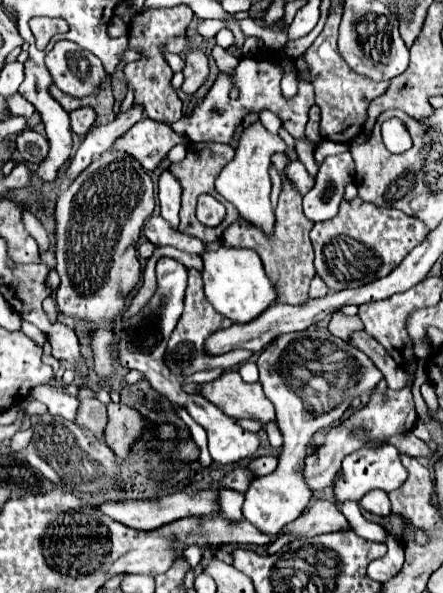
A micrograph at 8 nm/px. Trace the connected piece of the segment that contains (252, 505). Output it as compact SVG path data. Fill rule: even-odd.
M306 329L276 337L260 353L258 369L264 393L276 407L276 421L284 435L284 445L276 471L264 477L256 477L250 483L242 505L242 515L246 521L254 523L262 533L276 535L288 521L302 515L302 511L308 507L314 495L310 493L310 487L304 481L306 445L310 443L312 435L322 427L330 427L344 415L344 411L358 395L356 387L360 385L362 373L364 391L376 387L382 379L382 373L360 349L330 335L326 329ZM312 379L330 379L330 387L312 385Z

